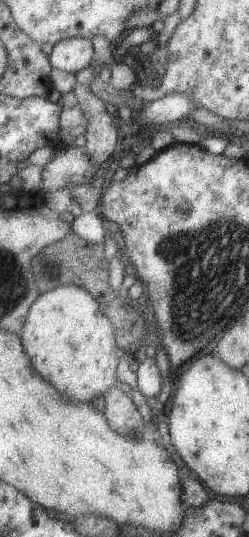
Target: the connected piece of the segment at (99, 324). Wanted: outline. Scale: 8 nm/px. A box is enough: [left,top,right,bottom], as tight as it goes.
[20,284,123,404]

